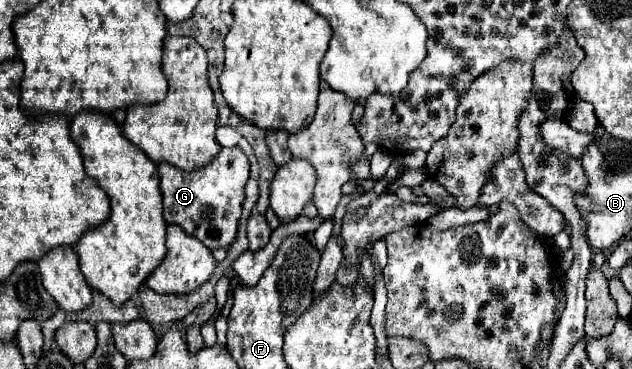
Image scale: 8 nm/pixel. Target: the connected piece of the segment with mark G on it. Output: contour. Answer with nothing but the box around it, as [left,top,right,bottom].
[158,147,250,249]

